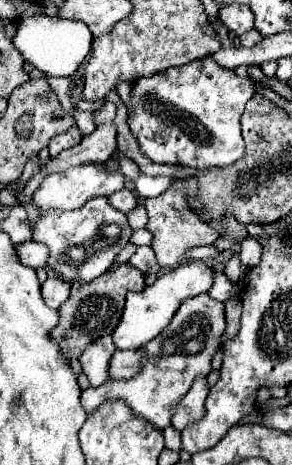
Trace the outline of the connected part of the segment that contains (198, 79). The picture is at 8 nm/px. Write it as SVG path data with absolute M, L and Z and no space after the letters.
M211 54L181 68L165 70L165 74L153 74L151 78L137 78L131 84L131 116L127 118L131 134L137 138L141 152L155 164L181 164L195 170L229 166L237 162L243 152L241 114L247 100L253 96L253 80L249 76L239 78L233 70L221 68Z

